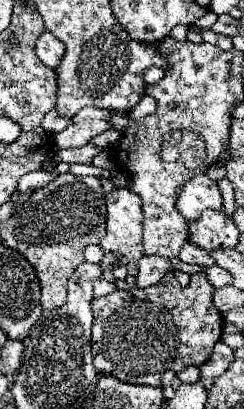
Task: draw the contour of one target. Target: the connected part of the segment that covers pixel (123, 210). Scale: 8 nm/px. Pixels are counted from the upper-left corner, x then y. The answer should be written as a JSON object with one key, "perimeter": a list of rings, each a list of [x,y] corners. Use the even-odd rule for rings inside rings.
{"perimeter":[[[124,188],[106,194],[106,236],[102,246],[106,252],[120,252],[128,260],[128,274],[138,274],[138,260],[142,256],[142,208],[140,198]]]}

